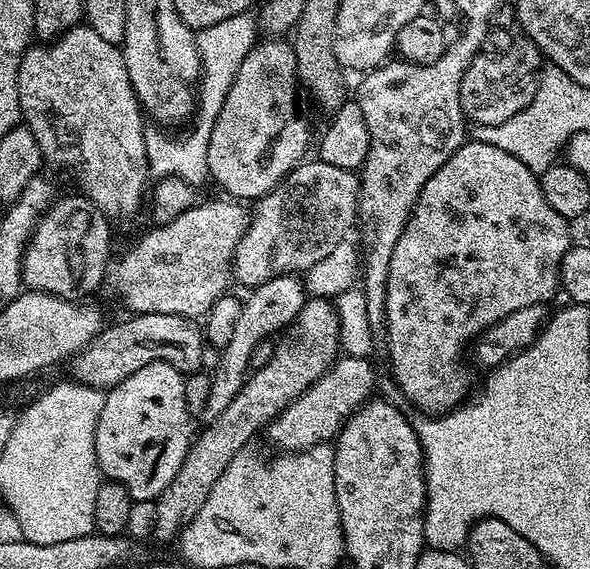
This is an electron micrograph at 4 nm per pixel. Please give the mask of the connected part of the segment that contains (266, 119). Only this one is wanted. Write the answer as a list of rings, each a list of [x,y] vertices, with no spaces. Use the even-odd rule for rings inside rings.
[[[269,38],[253,46],[210,127],[209,175],[229,193],[226,195],[237,200],[258,200],[306,157],[309,126],[299,114],[297,90],[299,75],[291,44],[281,38]]]

